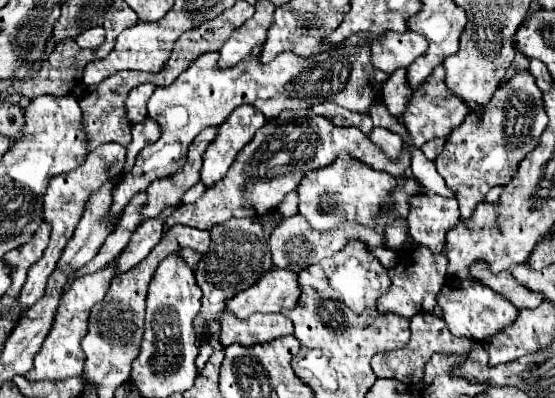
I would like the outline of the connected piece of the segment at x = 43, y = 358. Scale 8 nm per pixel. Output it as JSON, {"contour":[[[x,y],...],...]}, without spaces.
{"contour":[[[110,263],[104,269],[100,269],[92,275],[84,275],[84,277],[74,281],[74,285],[60,299],[60,305],[58,305],[58,311],[56,311],[56,317],[54,317],[54,325],[52,325],[48,337],[44,339],[42,349],[34,357],[34,367],[32,367],[32,371],[26,373],[26,379],[30,379],[30,381],[36,381],[36,379],[66,379],[66,377],[74,377],[74,375],[80,377],[82,375],[84,351],[80,349],[80,341],[88,331],[90,309],[94,307],[94,303],[102,301],[102,297],[108,291],[112,277],[114,277],[114,265]]]}

